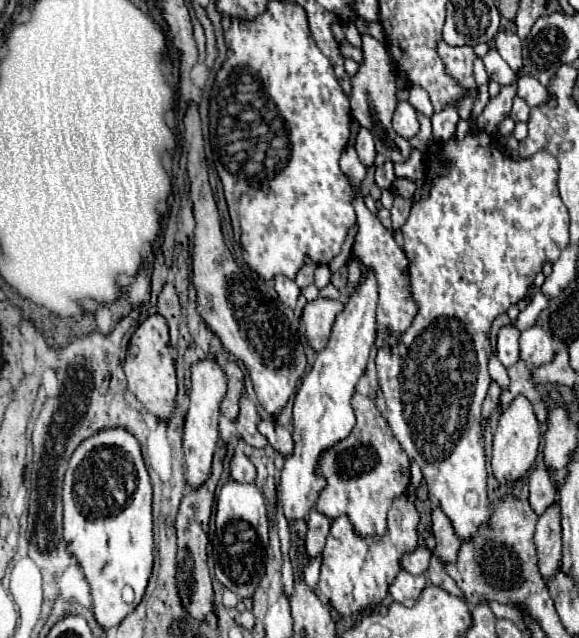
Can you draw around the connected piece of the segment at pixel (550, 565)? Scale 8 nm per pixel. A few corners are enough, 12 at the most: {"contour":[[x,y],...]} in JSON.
{"contour":[[549,505],[535,529],[545,583],[561,565],[561,513]]}

